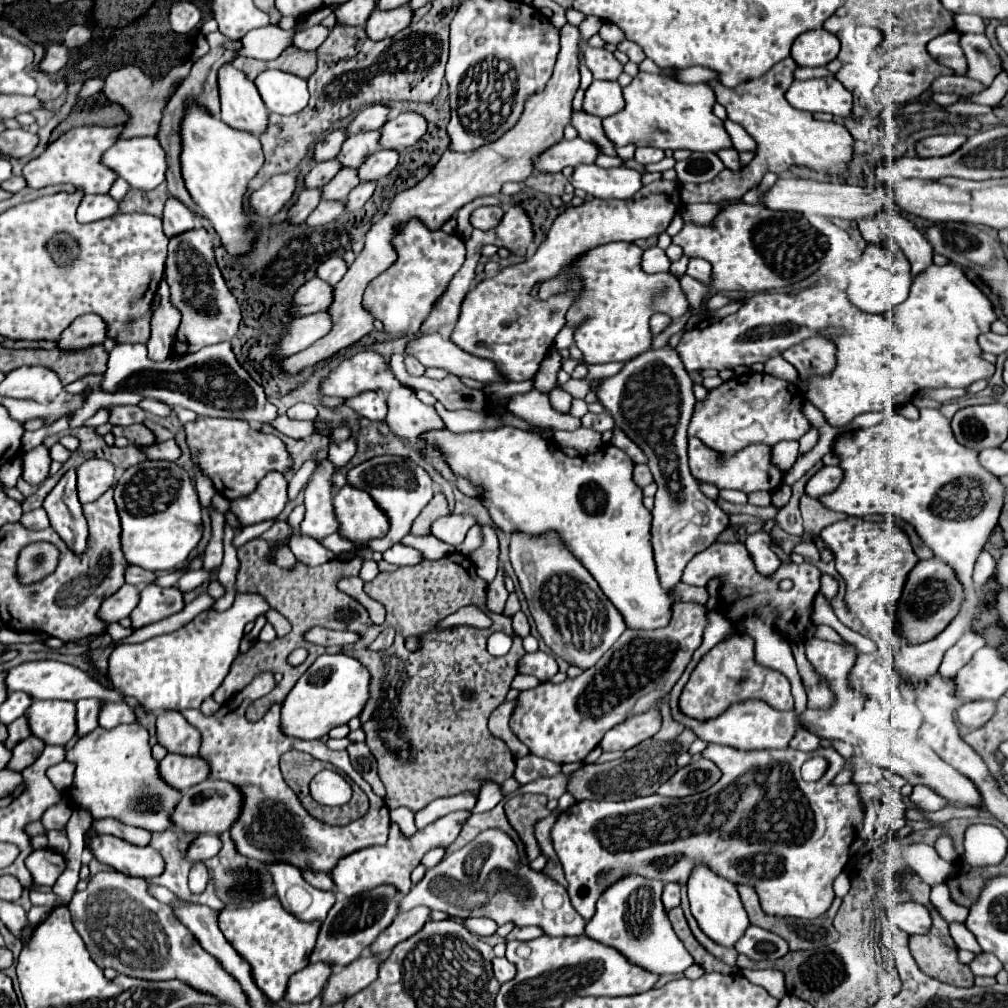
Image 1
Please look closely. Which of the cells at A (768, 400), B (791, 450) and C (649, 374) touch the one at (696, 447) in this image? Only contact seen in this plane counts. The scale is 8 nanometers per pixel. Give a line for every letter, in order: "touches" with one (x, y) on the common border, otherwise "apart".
A: touches (730, 454)
B: touches (774, 462)
C: touches (687, 461)

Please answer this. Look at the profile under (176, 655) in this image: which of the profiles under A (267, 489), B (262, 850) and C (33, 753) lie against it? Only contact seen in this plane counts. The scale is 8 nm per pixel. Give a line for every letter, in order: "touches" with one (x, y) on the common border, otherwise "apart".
A: apart
B: touches (189, 708)
C: apart

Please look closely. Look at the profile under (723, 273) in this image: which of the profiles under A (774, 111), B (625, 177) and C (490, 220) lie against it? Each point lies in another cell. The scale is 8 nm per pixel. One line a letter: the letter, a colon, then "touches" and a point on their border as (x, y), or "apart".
A: touches (730, 200)
B: apart
C: apart

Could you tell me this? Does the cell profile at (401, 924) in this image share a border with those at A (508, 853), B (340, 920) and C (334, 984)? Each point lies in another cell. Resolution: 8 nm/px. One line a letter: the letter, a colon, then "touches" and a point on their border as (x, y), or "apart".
A: touches (415, 907)
B: touches (382, 930)
C: touches (374, 954)

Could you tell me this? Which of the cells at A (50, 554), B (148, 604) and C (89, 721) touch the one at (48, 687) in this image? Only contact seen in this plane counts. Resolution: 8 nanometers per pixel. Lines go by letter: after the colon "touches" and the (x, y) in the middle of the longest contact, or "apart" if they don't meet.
A: apart
B: apart
C: touches (89, 698)

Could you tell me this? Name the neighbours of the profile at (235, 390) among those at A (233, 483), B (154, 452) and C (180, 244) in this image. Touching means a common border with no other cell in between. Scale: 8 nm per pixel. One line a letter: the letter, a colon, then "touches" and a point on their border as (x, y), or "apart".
A: touches (227, 418)
B: apart
C: touches (201, 349)

